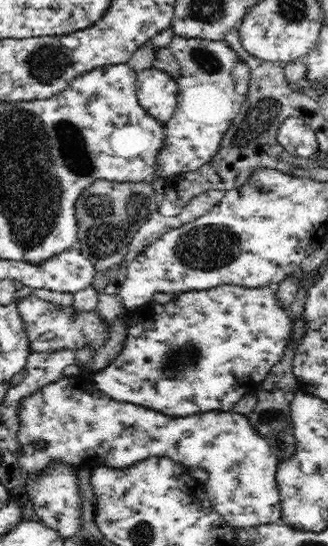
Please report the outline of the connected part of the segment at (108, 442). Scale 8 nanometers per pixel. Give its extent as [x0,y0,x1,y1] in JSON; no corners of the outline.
[17,376,282,525]

